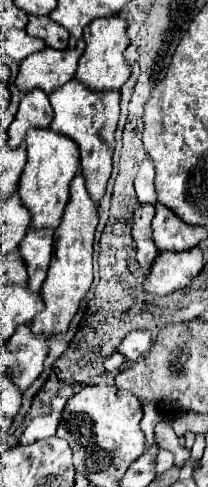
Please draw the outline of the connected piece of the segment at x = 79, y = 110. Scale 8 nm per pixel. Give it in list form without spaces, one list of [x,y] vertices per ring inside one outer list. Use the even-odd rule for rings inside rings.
[[[71,79],[49,95],[55,117],[51,129],[71,137],[81,151],[81,173],[85,177],[87,191],[95,203],[101,201],[113,167],[115,149],[115,127],[119,121],[119,91],[89,91],[77,79]]]

